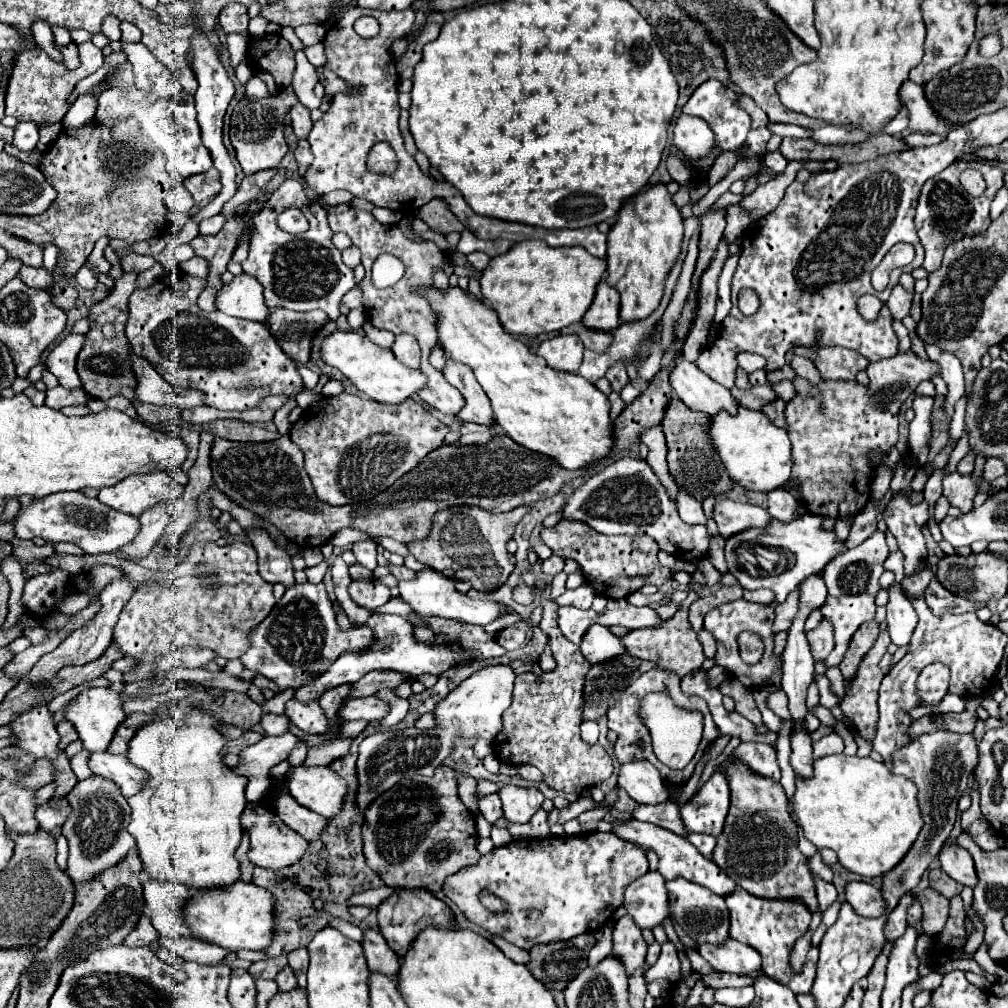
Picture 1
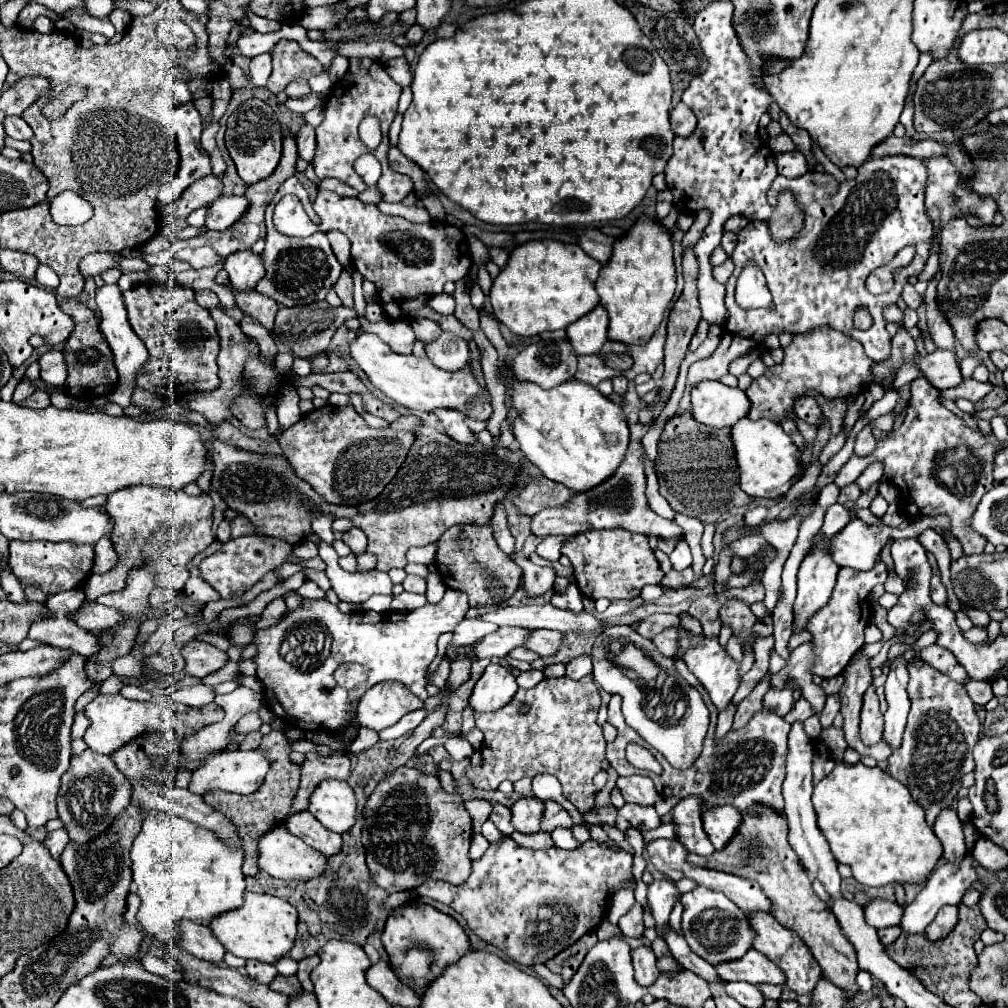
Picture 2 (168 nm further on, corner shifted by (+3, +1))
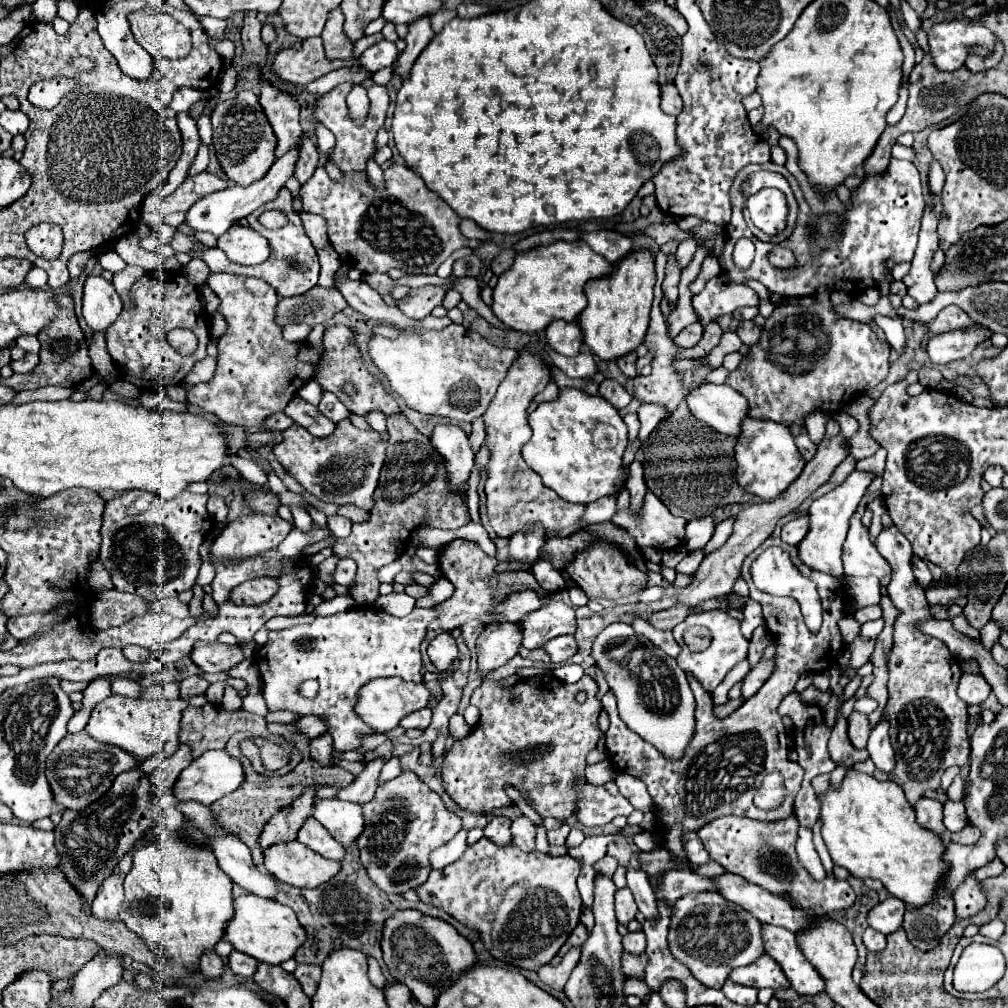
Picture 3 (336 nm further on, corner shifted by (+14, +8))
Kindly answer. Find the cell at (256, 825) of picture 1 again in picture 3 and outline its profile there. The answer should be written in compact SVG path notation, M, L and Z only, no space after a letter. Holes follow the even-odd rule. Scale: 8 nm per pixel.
M287 840L285 844L265 848L263 858L271 876L299 888L315 888L331 880L341 868L339 862L317 856L317 852L305 848L305 844L297 840Z

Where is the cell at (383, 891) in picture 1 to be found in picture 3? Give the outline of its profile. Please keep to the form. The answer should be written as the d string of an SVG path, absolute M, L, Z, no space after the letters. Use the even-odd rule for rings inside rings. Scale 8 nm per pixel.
M483 836L475 844L471 844L457 862L445 866L443 870L433 870L429 880L421 884L421 888L415 888L415 892L421 898L421 902L443 908L463 926L477 930L485 948L493 954L493 958L517 968L537 970L539 966L549 964L549 960L559 952L559 948L565 944L573 928L579 924L583 906L581 896L577 896L579 874L581 874L581 860L575 860L569 854L547 856L539 850L523 852L521 848L517 848L517 844L499 846Z

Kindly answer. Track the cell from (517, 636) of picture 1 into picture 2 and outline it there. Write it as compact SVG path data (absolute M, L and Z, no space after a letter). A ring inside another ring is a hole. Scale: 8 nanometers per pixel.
M536 629L534 635L530 637L530 641L524 647L536 651L540 657L550 657L550 655L558 653L558 649L562 645L562 639L564 639L564 633L560 633L560 631Z

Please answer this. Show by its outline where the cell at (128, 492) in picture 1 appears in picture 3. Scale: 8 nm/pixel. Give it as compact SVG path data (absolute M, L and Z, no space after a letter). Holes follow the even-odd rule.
M129 490L119 494L117 498L105 504L103 526L101 526L101 562L109 570L115 590L143 596L147 600L161 598L177 598L183 590L191 590L199 574L199 546L203 536L211 530L213 518L209 516L205 504L207 494L191 494L181 492L181 496L173 500L161 500L161 496L145 490Z

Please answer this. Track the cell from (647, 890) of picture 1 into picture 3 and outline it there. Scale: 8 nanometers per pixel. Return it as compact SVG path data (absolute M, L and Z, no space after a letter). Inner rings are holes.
M669 870L661 876L661 892L655 892L657 900L665 900L665 904L673 904L677 898L689 892L715 890L709 878L693 874L693 870Z

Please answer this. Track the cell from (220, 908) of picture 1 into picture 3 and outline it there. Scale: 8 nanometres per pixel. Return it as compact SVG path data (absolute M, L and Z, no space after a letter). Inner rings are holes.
M243 894L235 898L235 916L229 920L223 938L231 942L235 950L241 950L243 954L253 956L259 962L281 964L293 958L295 950L305 942L305 932L295 912L289 906L277 900L265 900L261 896Z

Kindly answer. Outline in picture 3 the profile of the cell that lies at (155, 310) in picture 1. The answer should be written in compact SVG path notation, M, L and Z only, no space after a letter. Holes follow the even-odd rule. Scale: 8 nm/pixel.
M153 270L153 272L147 272L143 278L139 278L131 290L129 290L129 298L133 302L131 308L125 308L121 312L121 316L115 320L115 324L105 332L105 338L107 338L107 348L109 348L109 354L111 358L117 362L121 374L131 380L133 384L141 386L141 382L145 382L147 378L153 378L153 380L163 380L163 382L175 382L179 384L185 374L193 368L195 364L195 354L207 354L205 352L205 346L209 342L209 328L207 328L207 316L201 308L201 302L199 302L199 292L197 288L181 274L181 272L171 272L171 270ZM173 328L189 328L197 338L199 338L199 346L197 346L197 352L189 358L181 358L181 354L177 354L169 342L167 342L167 332L173 330Z

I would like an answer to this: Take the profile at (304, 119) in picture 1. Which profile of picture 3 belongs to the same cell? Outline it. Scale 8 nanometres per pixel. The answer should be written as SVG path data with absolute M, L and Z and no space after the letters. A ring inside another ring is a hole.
M303 136L301 138L301 148L299 148L299 156L297 156L297 168L295 168L295 178L305 184L311 174L315 172L317 168L317 162L319 162L319 152L317 152L317 146L311 138Z

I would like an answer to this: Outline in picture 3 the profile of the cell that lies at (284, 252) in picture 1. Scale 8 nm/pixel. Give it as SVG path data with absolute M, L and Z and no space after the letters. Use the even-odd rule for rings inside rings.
M281 188L281 192L277 194L275 200L271 200L269 204L263 204L261 208L257 208L255 212L251 212L245 220L251 222L251 228L253 228L255 232L259 232L261 236L265 236L265 238L269 240L271 256L269 256L263 264L249 267L233 264L228 260L227 256L225 256L225 253L217 247L203 250L201 254L195 254L195 252L191 250L191 242L193 242L195 236L185 236L185 234L181 234L181 232L175 232L175 238L173 238L171 246L173 246L175 252L187 252L192 259L205 260L205 262L209 264L211 272L226 272L241 276L255 276L255 278L261 278L261 280L265 280L267 284L271 284L271 286L275 288L275 292L277 292L279 296L283 296L283 298L305 294L307 290L311 290L313 286L317 286L319 268L321 268L321 266L319 266L319 258L317 258L317 252L315 252L315 248L313 248L309 236L305 234L305 228L303 228L303 224L301 224L299 212L293 208L293 196L291 196L291 192L289 192L287 188ZM271 208L287 210L289 224L283 226L283 228L279 228L279 230L267 230L265 226L261 226L259 220L257 220L257 216L259 216L263 210L271 210Z

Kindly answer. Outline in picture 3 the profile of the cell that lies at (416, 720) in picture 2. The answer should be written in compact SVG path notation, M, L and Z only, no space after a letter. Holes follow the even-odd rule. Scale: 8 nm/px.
M429 706L403 716L401 722L399 722L399 726L405 728L405 730L407 728L421 728L421 730L425 730L429 724L431 724L431 708Z

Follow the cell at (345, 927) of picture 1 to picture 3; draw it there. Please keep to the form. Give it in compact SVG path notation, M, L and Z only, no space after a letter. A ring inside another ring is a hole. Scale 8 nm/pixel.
M371 956L367 957L368 960L368 976L371 980L371 983L377 987L383 989L385 984L387 984L387 980L383 976L381 968L378 962Z

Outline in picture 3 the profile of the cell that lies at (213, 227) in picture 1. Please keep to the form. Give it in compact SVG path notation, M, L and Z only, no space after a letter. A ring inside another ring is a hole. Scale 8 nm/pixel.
M297 144L293 146L293 150L289 150L281 160L277 160L277 162L271 166L271 170L267 172L265 178L261 178L261 180L257 180L257 182L253 182L253 184L249 184L249 186L229 186L229 188L225 188L225 190L217 190L217 192L213 192L213 194L203 196L201 200L197 200L197 202L189 208L189 212L187 212L187 218L185 218L187 224L189 224L193 230L211 232L211 234L215 234L215 236L225 234L235 220L245 218L247 214L251 214L253 210L257 210L259 206L263 206L265 202L269 202L269 200L273 200L273 198L277 196L279 188L285 186L285 182L287 182L289 176L293 176L295 160L297 160Z

